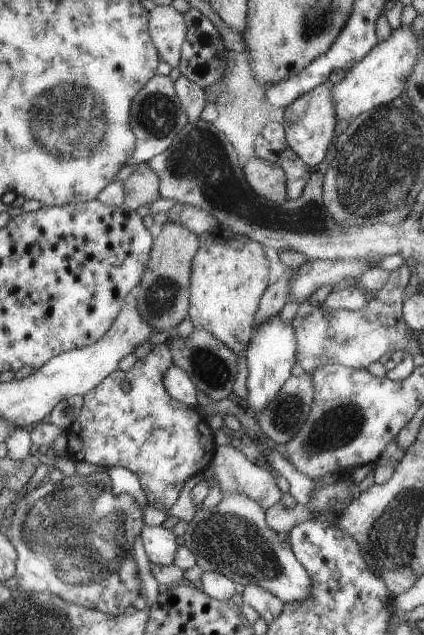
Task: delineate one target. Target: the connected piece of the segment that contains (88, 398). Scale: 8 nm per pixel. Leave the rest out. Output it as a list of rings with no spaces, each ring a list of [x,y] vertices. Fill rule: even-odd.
[[[168,341],[156,342],[153,348],[143,358],[137,359],[129,370],[115,369],[110,372],[97,386],[82,396],[83,403],[80,411],[75,420],[64,430],[67,437],[66,452],[71,461],[81,460],[105,469],[121,466],[129,470],[131,474],[137,476],[140,488],[145,494],[146,504],[162,511],[169,510],[169,507],[173,506],[187,478],[204,471],[211,462],[216,447],[213,431],[207,425],[205,417],[195,408],[173,400],[161,382],[163,372],[172,364],[168,345]],[[123,382],[129,386],[127,390],[121,388]]]

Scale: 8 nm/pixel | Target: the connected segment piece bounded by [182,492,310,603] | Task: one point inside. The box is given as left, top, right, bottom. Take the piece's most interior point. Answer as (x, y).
(231, 538)

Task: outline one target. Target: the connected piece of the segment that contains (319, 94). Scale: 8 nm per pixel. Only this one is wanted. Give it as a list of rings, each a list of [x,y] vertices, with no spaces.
[[[325,81],[311,88],[305,94],[294,98],[284,107],[282,114],[282,127],[284,128],[285,142],[289,148],[305,162],[311,169],[325,158],[329,142],[333,140],[335,130],[335,110],[333,110],[333,98],[329,94],[331,82]]]

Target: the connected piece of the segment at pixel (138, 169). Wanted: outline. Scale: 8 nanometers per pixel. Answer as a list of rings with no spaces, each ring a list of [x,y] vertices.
[[[138,163],[133,172],[123,180],[125,198],[122,204],[129,210],[135,210],[144,204],[149,205],[160,197],[157,174],[147,164]]]

